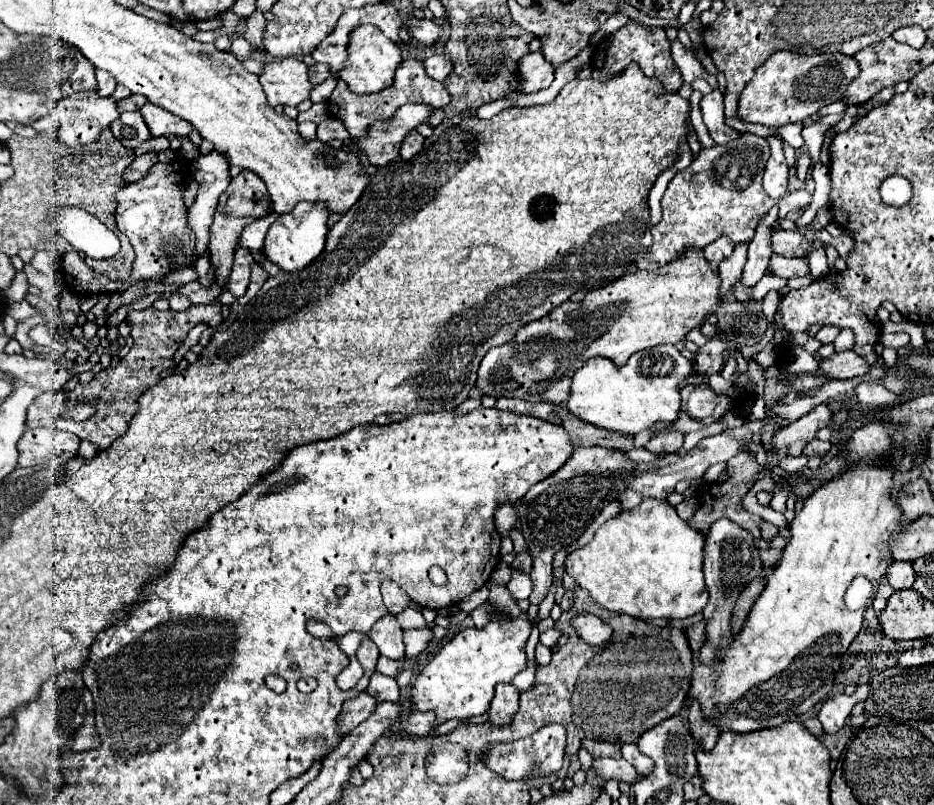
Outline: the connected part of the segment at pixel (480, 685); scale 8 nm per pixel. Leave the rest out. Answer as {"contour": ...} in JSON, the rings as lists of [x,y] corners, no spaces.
{"contour":[[[528,619],[492,621],[484,629],[464,629],[442,651],[432,657],[424,667],[412,689],[412,711],[434,711],[436,725],[454,717],[484,715],[494,697],[498,683],[510,683],[520,671],[526,669],[526,641],[530,637],[532,623]]]}

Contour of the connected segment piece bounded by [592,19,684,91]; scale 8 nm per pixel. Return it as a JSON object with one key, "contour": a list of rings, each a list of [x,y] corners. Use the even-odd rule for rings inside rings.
{"contour":[[[630,19],[630,23],[620,27],[616,33],[608,35],[602,41],[602,47],[604,49],[598,49],[596,55],[592,57],[592,71],[594,71],[592,77],[594,79],[600,79],[600,81],[610,79],[610,77],[618,75],[620,71],[624,71],[624,67],[630,61],[636,61],[640,65],[640,69],[644,71],[644,75],[658,77],[668,91],[678,91],[684,83],[678,67],[674,67],[674,61],[670,57],[668,37],[666,37],[666,31],[662,27],[646,27],[646,25]]]}

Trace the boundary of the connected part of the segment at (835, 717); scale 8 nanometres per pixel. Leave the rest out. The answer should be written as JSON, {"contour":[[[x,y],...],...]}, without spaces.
{"contour":[[[866,683],[858,686],[852,695],[840,693],[840,695],[830,697],[818,713],[818,719],[824,727],[824,733],[836,733],[838,729],[842,729],[846,725],[846,719],[848,719],[852,707],[856,703],[866,700],[869,694],[870,685]]]}

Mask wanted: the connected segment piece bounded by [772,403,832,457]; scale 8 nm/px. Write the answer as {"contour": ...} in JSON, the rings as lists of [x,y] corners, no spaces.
{"contour":[[[822,403],[820,407],[816,407],[814,411],[810,411],[802,419],[798,419],[794,425],[784,427],[782,431],[776,431],[772,445],[778,449],[780,457],[786,457],[786,455],[798,457],[798,455],[802,455],[806,443],[816,439],[816,433],[822,427],[828,427],[830,419],[832,419],[830,405]]]}

